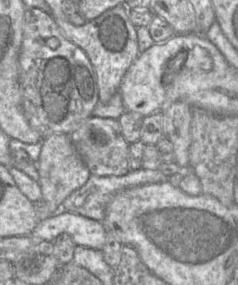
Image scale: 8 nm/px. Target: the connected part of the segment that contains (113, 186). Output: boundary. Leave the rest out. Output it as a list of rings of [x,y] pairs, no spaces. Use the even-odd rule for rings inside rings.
[[[189,167],[166,176],[159,170],[138,169],[129,171],[124,176],[92,175],[79,189],[70,194],[62,203],[62,209],[102,222],[106,209],[112,199],[121,191],[137,186],[169,182],[178,186],[189,173]]]

